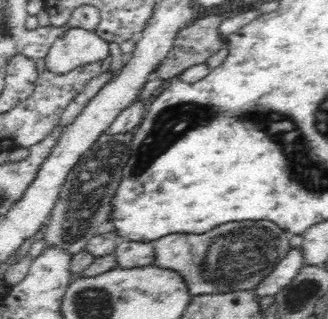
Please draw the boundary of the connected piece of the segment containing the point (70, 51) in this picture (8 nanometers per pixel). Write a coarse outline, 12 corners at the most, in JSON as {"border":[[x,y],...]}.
{"border":[[70,28],[54,40],[45,64],[67,74],[101,62],[109,43]]}

